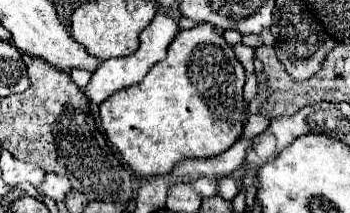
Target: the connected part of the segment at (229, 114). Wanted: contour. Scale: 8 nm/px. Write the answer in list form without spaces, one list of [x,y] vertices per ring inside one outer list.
[[[200,23],[192,29],[180,31],[168,47],[166,59],[150,67],[148,75],[132,87],[118,89],[100,105],[100,121],[108,139],[118,147],[124,161],[132,167],[138,177],[166,175],[174,165],[188,157],[214,157],[226,151],[234,141],[240,139],[248,111],[242,99],[242,87],[246,73],[242,63],[236,59],[234,47],[216,33],[212,25]]]

